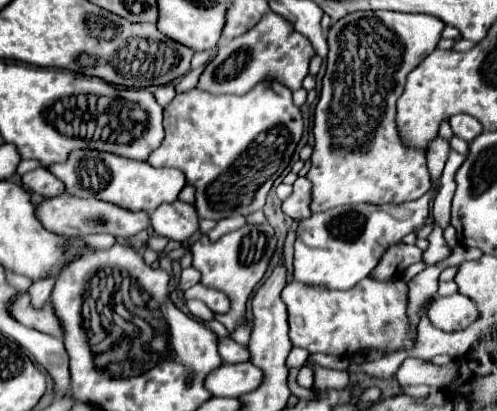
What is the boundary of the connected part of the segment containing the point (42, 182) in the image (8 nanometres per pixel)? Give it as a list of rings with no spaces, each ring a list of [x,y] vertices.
[[[38,167],[26,175],[22,175],[22,185],[30,193],[42,195],[42,197],[54,197],[64,193],[64,185],[60,179],[56,179],[48,169]]]

